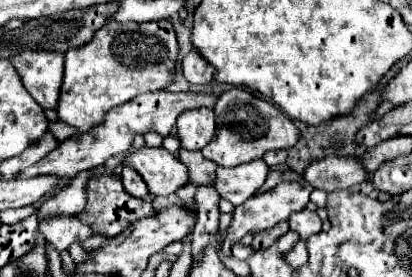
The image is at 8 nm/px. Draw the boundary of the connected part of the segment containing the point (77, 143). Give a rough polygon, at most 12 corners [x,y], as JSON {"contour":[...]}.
{"contour":[[153,91],[61,141],[19,177],[75,177],[125,153],[137,135],[167,137],[205,93]]}

